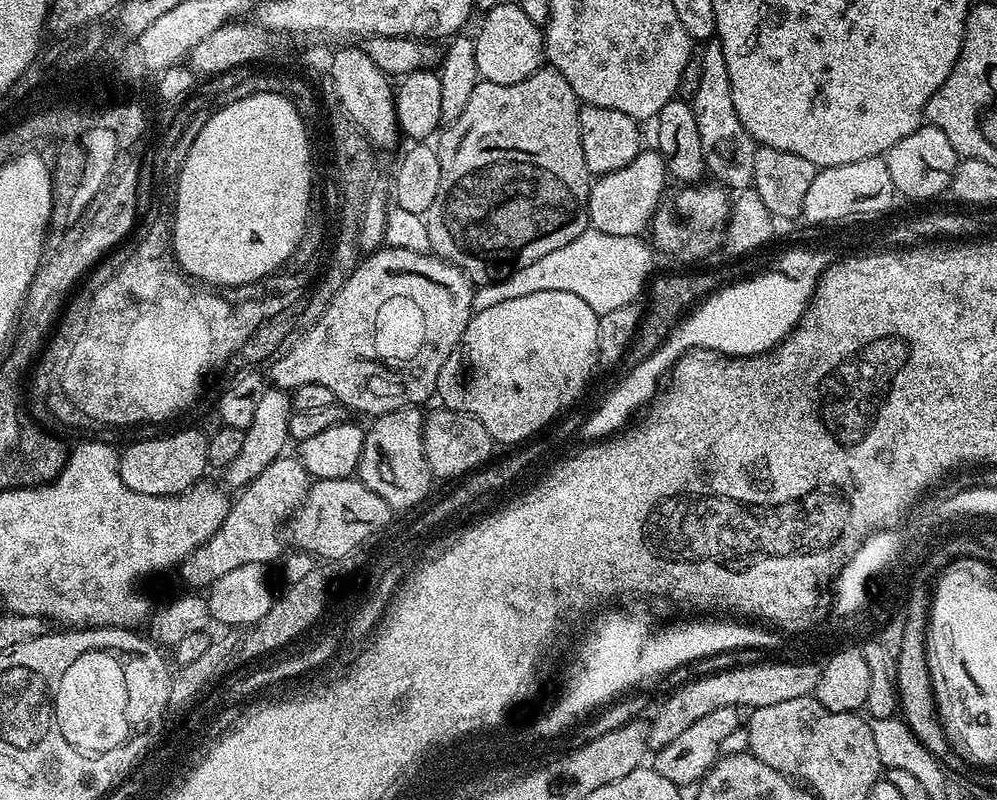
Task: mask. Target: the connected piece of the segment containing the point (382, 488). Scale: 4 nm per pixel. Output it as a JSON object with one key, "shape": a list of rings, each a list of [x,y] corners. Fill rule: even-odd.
{"shape":[[[409,406],[398,408],[394,412],[385,412],[383,416],[375,417],[369,423],[372,425],[367,425],[364,434],[358,478],[393,510],[412,508],[415,504],[422,503],[434,483],[423,446],[426,416],[420,411],[419,407]]]}

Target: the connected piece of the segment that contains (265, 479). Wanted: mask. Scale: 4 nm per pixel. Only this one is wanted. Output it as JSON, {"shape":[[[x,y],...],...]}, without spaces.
{"shape":[[[281,454],[258,478],[252,481],[247,488],[239,493],[237,500],[231,501],[226,518],[222,526],[214,532],[212,537],[198,550],[192,553],[178,565],[178,573],[184,579],[185,589],[188,590],[207,590],[212,587],[212,583],[222,574],[230,574],[230,570],[238,570],[238,566],[250,566],[251,564],[271,565],[271,560],[276,560],[280,556],[280,536],[282,540],[282,529],[292,513],[297,511],[303,505],[305,498],[308,496],[310,487],[310,477],[308,471],[302,466],[302,462],[295,455]]]}

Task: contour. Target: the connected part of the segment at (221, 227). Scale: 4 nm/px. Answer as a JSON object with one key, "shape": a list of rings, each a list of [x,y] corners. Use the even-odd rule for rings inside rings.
{"shape":[[[256,96],[256,100],[242,98],[242,102],[218,110],[198,129],[177,182],[171,234],[176,263],[189,277],[205,280],[200,282],[208,286],[249,284],[271,277],[271,272],[279,264],[280,267],[287,265],[288,259],[301,247],[300,239],[308,223],[304,215],[304,196],[308,196],[308,151],[304,149],[300,120],[296,120],[296,112],[292,112],[284,100],[276,100],[276,96]]]}

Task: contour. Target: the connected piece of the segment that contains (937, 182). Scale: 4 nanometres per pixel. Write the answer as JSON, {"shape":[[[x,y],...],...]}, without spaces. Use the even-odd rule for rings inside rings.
{"shape":[[[927,122],[921,123],[914,134],[906,134],[902,142],[898,142],[887,152],[886,159],[890,182],[894,182],[897,193],[908,200],[932,200],[943,192],[947,193],[958,163],[954,146],[950,146],[950,138],[946,138],[946,134],[938,130],[938,126]]]}

